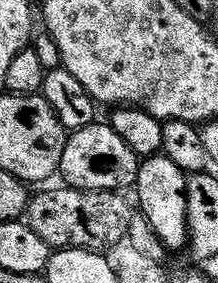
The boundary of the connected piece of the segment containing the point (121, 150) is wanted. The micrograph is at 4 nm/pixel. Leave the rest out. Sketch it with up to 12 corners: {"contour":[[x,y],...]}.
{"contour":[[111,123],[73,128],[59,175],[69,188],[135,185],[141,157]]}

